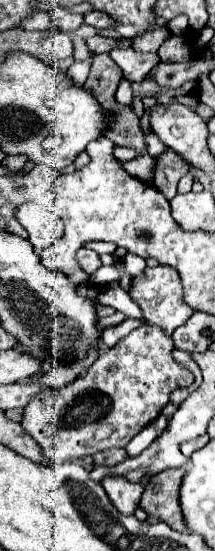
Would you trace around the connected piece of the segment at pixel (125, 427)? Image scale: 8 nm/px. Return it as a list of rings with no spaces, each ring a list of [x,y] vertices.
[[[144,322],[140,328],[126,334],[114,348],[102,352],[94,366],[88,370],[88,374],[80,376],[60,392],[52,388],[42,388],[42,392],[34,396],[32,402],[24,408],[24,416],[20,422],[22,428],[40,444],[42,454],[50,462],[70,462],[80,460],[80,456],[84,454],[96,454],[108,448],[126,448],[126,444],[144,426],[158,418],[162,408],[168,404],[170,392],[174,388],[190,386],[194,380],[192,372],[172,358],[172,350],[172,336],[164,334],[158,326],[150,326]]]

